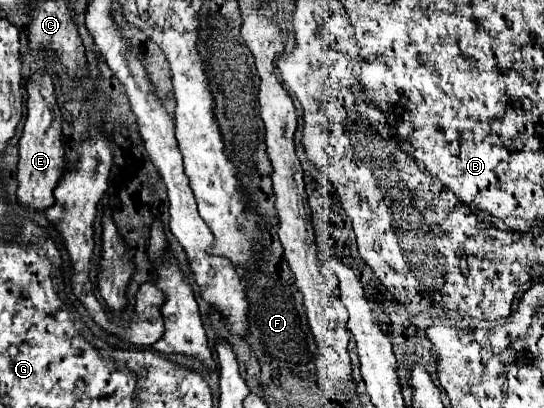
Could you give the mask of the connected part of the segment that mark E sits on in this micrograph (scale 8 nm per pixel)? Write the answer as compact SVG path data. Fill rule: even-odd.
M36 73L26 83L28 93L28 115L24 123L24 133L20 137L20 161L18 161L18 203L32 207L34 211L44 211L52 207L54 189L58 185L62 167L64 167L64 145L62 145L62 113L56 103L56 91L52 77L46 73Z

